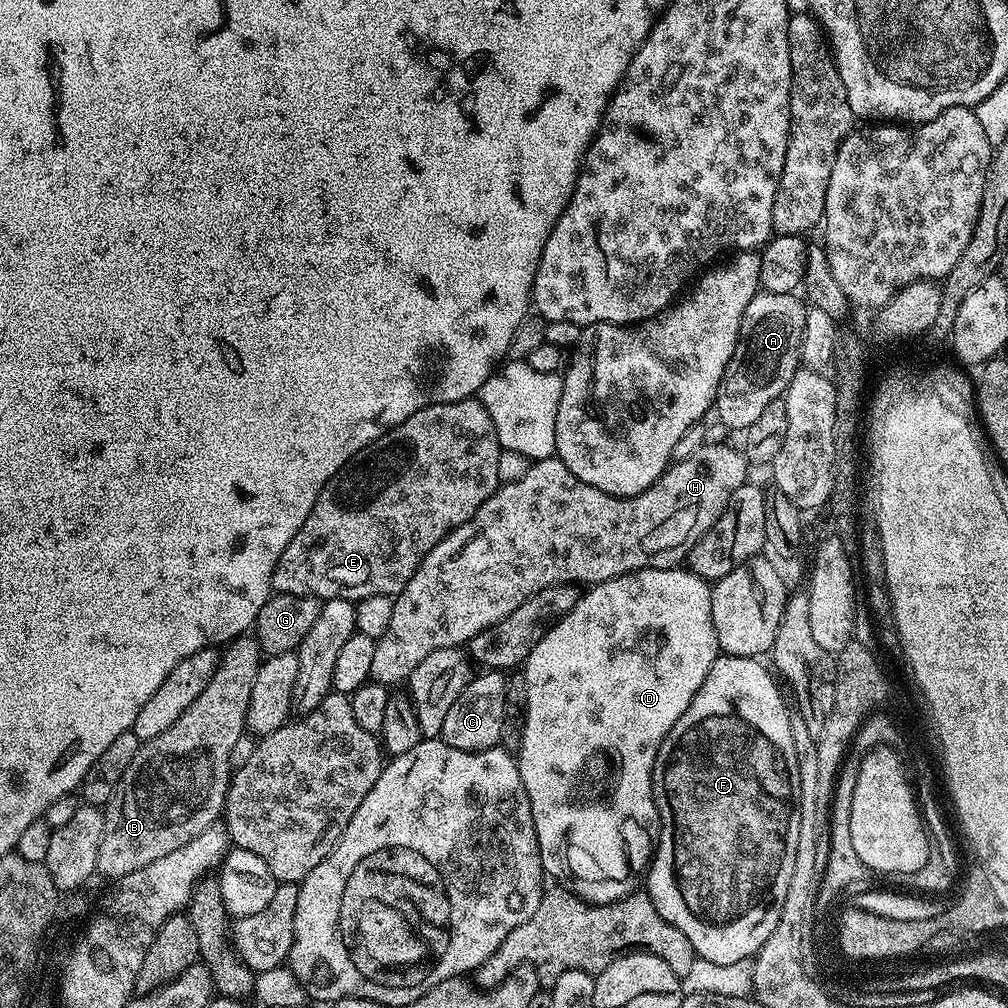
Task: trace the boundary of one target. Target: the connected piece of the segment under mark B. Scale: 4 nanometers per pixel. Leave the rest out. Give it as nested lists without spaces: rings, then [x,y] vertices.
[[[245,634],[229,640],[219,653],[214,674],[210,682],[206,682],[202,694],[198,694],[198,698],[186,706],[174,726],[162,730],[158,738],[141,743],[138,754],[134,754],[134,762],[126,774],[122,774],[104,808],[102,846],[98,846],[96,863],[96,871],[101,877],[119,878],[134,870],[142,870],[142,866],[150,866],[150,862],[178,850],[178,846],[186,846],[186,842],[198,838],[202,830],[211,828],[221,819],[224,800],[228,796],[228,782],[234,771],[232,751],[238,738],[246,732],[250,690],[254,690],[254,678],[258,678],[261,663],[262,649],[255,635]]]

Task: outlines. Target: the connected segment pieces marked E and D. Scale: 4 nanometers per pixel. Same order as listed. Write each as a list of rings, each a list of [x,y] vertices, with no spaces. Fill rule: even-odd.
[[[469,398],[458,402],[431,404],[410,414],[410,418],[406,418],[406,422],[402,422],[396,428],[391,428],[385,436],[379,436],[375,442],[368,444],[354,458],[350,458],[344,469],[338,474],[334,474],[334,478],[330,478],[330,482],[324,485],[320,491],[320,497],[314,502],[314,510],[310,510],[306,522],[302,522],[302,526],[298,526],[298,534],[294,534],[294,538],[290,538],[286,550],[282,550],[282,558],[278,558],[278,566],[274,566],[273,593],[318,596],[321,601],[342,598],[355,602],[374,594],[395,598],[406,586],[406,582],[410,582],[410,578],[414,578],[414,574],[426,558],[426,554],[430,554],[430,550],[434,550],[434,546],[438,546],[438,542],[442,542],[442,538],[446,538],[446,534],[450,534],[455,528],[462,526],[462,522],[466,522],[473,516],[478,510],[478,506],[482,506],[482,502],[486,502],[486,498],[495,494],[502,483],[500,456],[502,457],[502,449],[498,442],[498,434],[494,430],[494,422],[490,418],[490,414],[486,414],[486,410],[480,405],[479,399]]]
[[[684,566],[675,568],[643,568],[637,572],[627,572],[621,576],[615,576],[613,580],[607,580],[601,584],[593,584],[581,595],[580,601],[576,603],[565,616],[560,617],[549,627],[548,633],[538,642],[538,646],[534,646],[534,650],[530,650],[528,659],[522,665],[524,681],[526,682],[526,698],[528,699],[528,709],[526,710],[526,718],[524,719],[524,733],[522,734],[522,742],[518,749],[518,763],[520,765],[520,777],[522,778],[522,786],[526,790],[526,794],[530,798],[530,810],[534,818],[534,830],[538,834],[538,850],[540,851],[540,864],[544,867],[545,873],[549,877],[552,876],[559,887],[564,888],[568,892],[572,892],[575,896],[579,896],[589,906],[594,904],[613,904],[616,900],[620,900],[623,896],[629,895],[637,887],[636,884],[641,883],[642,877],[645,875],[646,869],[649,867],[650,861],[654,855],[654,837],[657,835],[660,826],[660,815],[656,812],[656,803],[652,797],[652,771],[654,770],[654,762],[658,758],[658,750],[662,746],[662,742],[666,738],[666,734],[670,734],[670,730],[674,726],[674,722],[678,722],[678,718],[682,718],[682,714],[686,714],[686,706],[690,706],[690,702],[694,698],[694,694],[698,694],[698,686],[702,686],[702,682],[706,682],[706,674],[710,674],[710,666],[714,666],[716,657],[720,652],[720,643],[716,637],[714,630],[714,622],[712,621],[712,589],[709,581],[696,575],[695,572]],[[606,752],[616,763],[616,781],[612,784],[608,796],[604,796],[601,800],[591,800],[588,796],[580,796],[580,786],[584,782],[584,770],[587,768],[590,760],[598,753]]]

